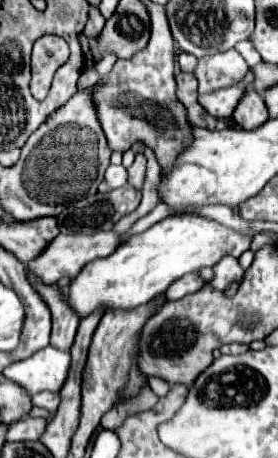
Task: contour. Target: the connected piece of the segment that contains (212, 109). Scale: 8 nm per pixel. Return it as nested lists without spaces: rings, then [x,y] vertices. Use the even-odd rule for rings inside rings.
[[[251,71],[247,75],[247,81],[243,81],[241,85],[233,85],[227,89],[219,89],[207,95],[199,97],[199,103],[205,107],[207,113],[211,113],[217,119],[231,119],[233,109],[237,107],[237,101],[243,97],[243,89],[251,83]]]

